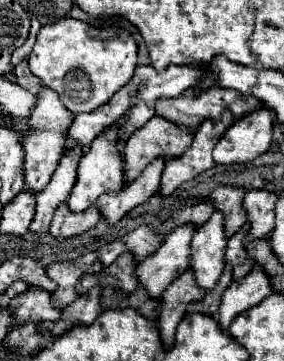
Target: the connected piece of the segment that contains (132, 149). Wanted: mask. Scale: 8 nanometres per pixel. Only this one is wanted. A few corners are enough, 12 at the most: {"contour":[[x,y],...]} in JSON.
{"contour":[[153,116],[123,150],[125,184],[155,158],[179,158],[193,130]]}

